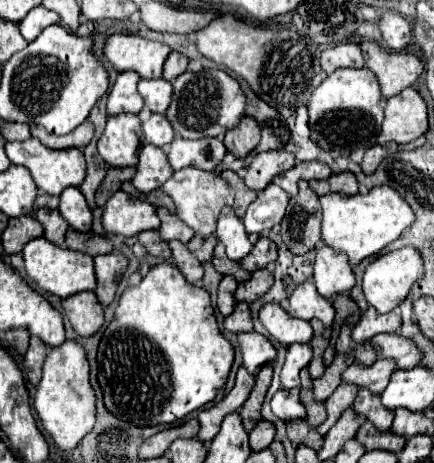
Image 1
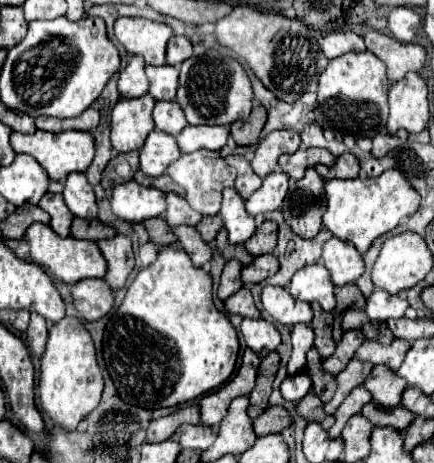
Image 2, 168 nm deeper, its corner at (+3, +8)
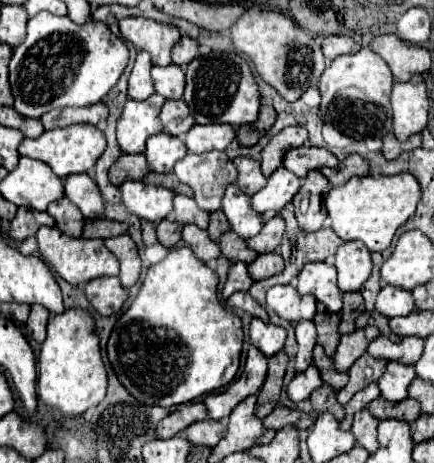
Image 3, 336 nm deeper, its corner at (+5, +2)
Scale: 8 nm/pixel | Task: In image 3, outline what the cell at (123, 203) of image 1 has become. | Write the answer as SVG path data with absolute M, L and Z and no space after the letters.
M127 180L121 186L123 204L127 210L143 220L161 222L173 212L173 192L163 186L145 184L141 180Z

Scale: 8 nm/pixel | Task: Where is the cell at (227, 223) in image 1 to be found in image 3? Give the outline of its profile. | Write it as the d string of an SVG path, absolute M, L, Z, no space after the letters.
M231 184L223 198L223 212L231 222L231 230L239 238L253 238L263 228L263 216L257 214L251 206L251 196L239 190L237 184Z

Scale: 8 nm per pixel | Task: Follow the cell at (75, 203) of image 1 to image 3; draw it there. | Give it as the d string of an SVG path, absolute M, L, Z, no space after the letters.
M75 174L65 180L65 196L75 202L85 218L101 218L105 202L101 198L99 186L89 174Z

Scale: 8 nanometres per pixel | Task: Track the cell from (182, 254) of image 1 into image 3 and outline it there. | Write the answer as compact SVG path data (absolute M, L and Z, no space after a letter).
M185 224L183 226L183 242L201 258L203 262L209 262L221 254L221 248L215 240L209 238L207 230L201 230L195 224Z

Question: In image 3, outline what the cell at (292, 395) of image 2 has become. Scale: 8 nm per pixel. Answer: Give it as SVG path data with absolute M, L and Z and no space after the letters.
M309 366L305 372L297 374L291 380L291 384L287 388L287 394L293 402L301 402L301 400L307 400L321 384L323 384L323 380L321 380L319 370L315 366Z

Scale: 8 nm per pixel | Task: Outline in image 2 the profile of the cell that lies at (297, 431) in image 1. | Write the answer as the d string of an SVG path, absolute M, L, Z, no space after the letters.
M313 394L305 396L305 400L301 400L297 404L297 414L301 418L305 418L307 422L323 424L323 406L321 406L321 402L317 402L317 398Z

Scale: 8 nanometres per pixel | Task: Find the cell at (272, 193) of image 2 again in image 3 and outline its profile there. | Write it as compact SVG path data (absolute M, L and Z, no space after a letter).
M279 166L275 170L275 174L269 176L269 182L263 190L259 190L251 200L253 200L253 208L263 214L267 210L281 210L285 204L289 204L293 200L293 196L297 194L297 190L301 188L301 180L289 172L285 166Z

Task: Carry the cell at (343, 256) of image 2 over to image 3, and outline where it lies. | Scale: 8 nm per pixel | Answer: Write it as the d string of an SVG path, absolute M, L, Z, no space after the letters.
M359 240L345 242L335 254L335 268L339 272L339 288L343 292L361 290L373 270L369 248Z

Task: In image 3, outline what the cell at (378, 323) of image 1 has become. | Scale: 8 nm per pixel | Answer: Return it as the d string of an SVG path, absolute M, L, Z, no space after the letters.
M385 286L379 292L375 306L387 318L407 316L415 310L415 298L413 298L411 290L403 290L399 286Z

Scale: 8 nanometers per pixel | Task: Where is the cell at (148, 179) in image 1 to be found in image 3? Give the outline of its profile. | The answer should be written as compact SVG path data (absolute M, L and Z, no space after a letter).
M161 132L161 134L155 134L147 140L145 156L149 160L151 170L155 170L155 172L171 172L173 164L179 158L183 158L185 154L187 154L185 142L177 136Z

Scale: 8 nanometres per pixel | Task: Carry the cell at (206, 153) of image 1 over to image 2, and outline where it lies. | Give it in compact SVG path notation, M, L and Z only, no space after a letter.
M187 126L179 132L177 146L181 152L195 152L195 150L221 150L227 144L229 128L227 126Z

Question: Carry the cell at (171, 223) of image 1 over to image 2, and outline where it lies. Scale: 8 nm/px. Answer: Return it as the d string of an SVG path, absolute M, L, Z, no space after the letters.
M167 194L165 196L167 200L167 210L163 214L165 222L171 226L171 228L177 228L181 224L185 226L195 226L199 220L201 220L201 214L195 212L193 208L189 208L189 204L177 196L177 194Z

